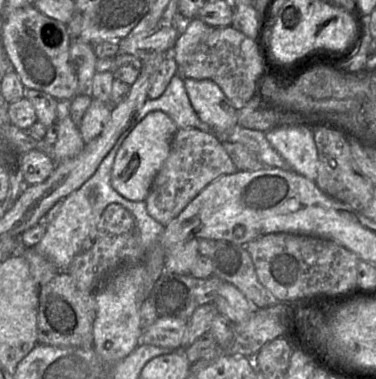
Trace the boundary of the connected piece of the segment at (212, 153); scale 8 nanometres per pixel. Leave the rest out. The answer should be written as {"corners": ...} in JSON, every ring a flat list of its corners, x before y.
{"corners":[[179,128,172,139,169,155,145,199,147,212,166,226,209,184,236,171,237,168,217,135,197,128]]}

